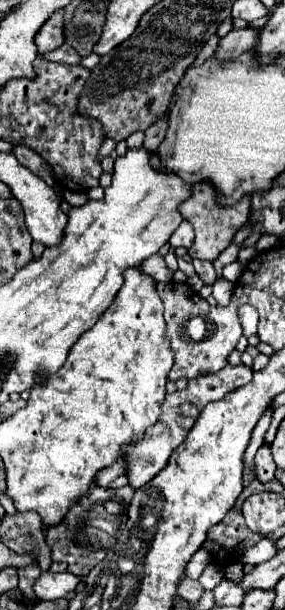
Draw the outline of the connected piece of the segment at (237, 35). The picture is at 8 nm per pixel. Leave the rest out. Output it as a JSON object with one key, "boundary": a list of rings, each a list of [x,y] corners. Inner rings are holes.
{"boundary":[[[250,26],[244,30],[232,30],[220,40],[220,44],[216,48],[216,58],[234,60],[234,58],[242,56],[244,52],[252,50],[254,42],[256,42],[256,30],[252,30]]]}

